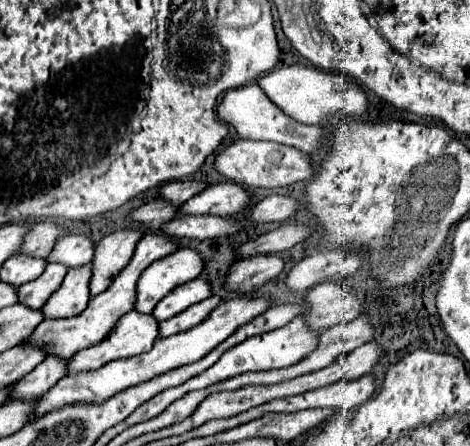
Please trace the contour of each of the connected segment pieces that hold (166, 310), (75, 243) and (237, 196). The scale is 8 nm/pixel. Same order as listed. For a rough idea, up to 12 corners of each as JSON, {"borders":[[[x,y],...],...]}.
{"borders":[[[193,279],[163,297],[153,317],[171,319],[211,295],[209,283]],[[85,235],[59,237],[47,263],[67,269],[93,259],[93,241]],[[217,183],[187,203],[181,215],[231,217],[249,205],[237,183]]]}

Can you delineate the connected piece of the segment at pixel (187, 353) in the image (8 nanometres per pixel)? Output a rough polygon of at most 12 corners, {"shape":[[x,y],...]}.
{"shape":[[235,297],[147,353],[61,377],[29,423],[67,405],[105,403],[127,387],[195,363],[267,299]]}

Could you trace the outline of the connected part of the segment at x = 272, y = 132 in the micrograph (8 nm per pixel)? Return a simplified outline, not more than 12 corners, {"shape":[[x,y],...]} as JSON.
{"shape":[[257,83],[227,91],[219,121],[241,139],[303,153],[321,149],[321,127],[285,115]]}

